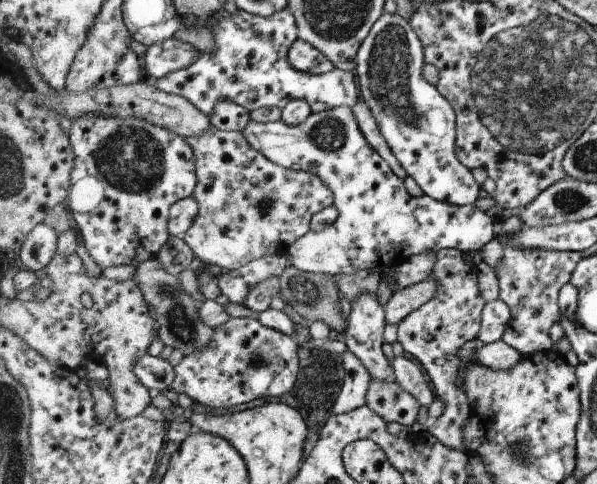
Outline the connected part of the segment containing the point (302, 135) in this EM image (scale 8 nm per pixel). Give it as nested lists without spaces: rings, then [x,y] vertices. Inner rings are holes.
[[[340,106],[331,110],[326,110],[325,112],[313,113],[299,126],[289,126],[286,122],[282,121],[282,119],[277,122],[265,123],[257,123],[250,120],[250,123],[242,132],[246,136],[246,139],[252,144],[252,147],[264,152],[264,155],[267,155],[268,159],[271,159],[274,163],[280,164],[288,169],[311,171],[313,174],[319,175],[324,180],[324,183],[334,192],[334,206],[336,206],[336,209],[339,211],[339,218],[336,220],[336,223],[324,231],[306,234],[303,238],[300,238],[298,242],[294,243],[288,251],[287,256],[291,265],[300,268],[302,271],[332,274],[334,277],[338,275],[356,275],[356,273],[362,270],[375,270],[378,271],[378,273],[383,274],[384,271],[389,270],[390,268],[398,268],[406,262],[408,258],[429,251],[439,252],[443,249],[456,248],[464,253],[467,251],[479,252],[486,243],[490,243],[492,239],[498,237],[498,234],[494,233],[494,221],[492,221],[492,217],[488,217],[484,211],[479,210],[475,205],[468,204],[467,206],[459,206],[456,204],[441,202],[426,193],[419,198],[413,196],[411,192],[407,190],[405,180],[399,175],[396,175],[388,161],[386,161],[386,159],[384,159],[382,155],[380,155],[369,144],[366,136],[360,129],[356,114],[350,106]]]

